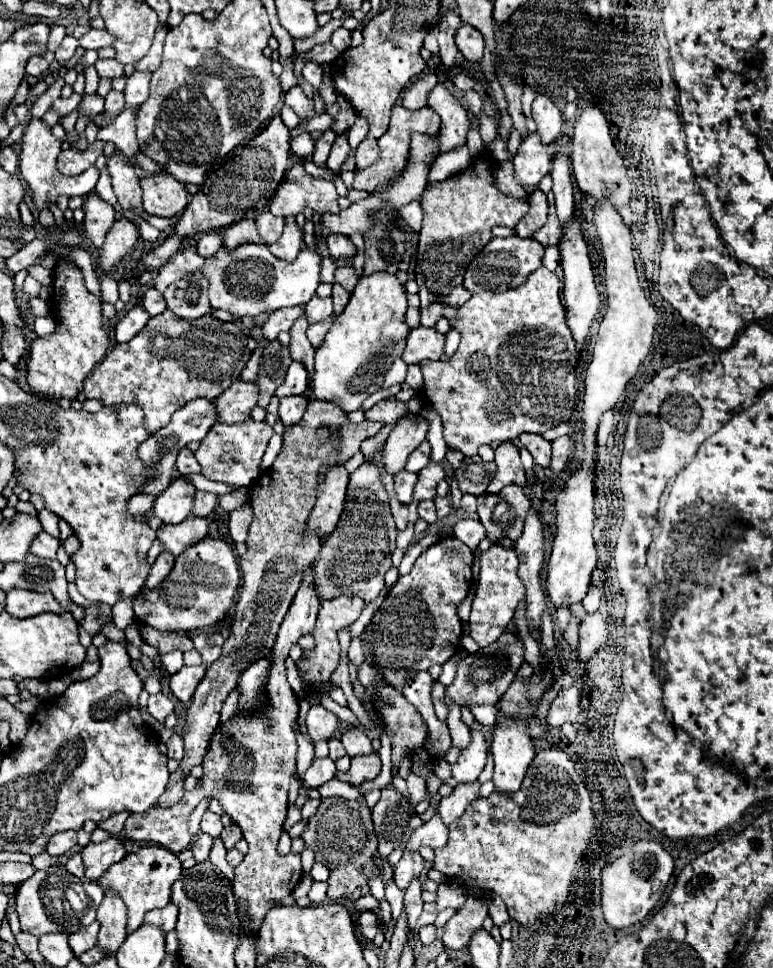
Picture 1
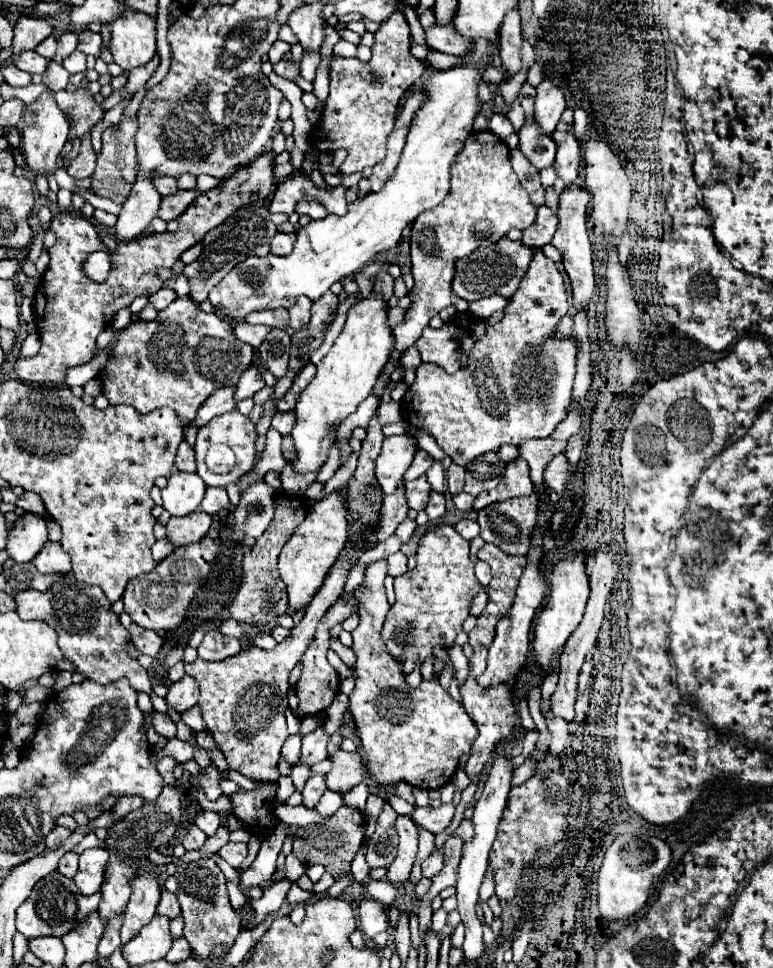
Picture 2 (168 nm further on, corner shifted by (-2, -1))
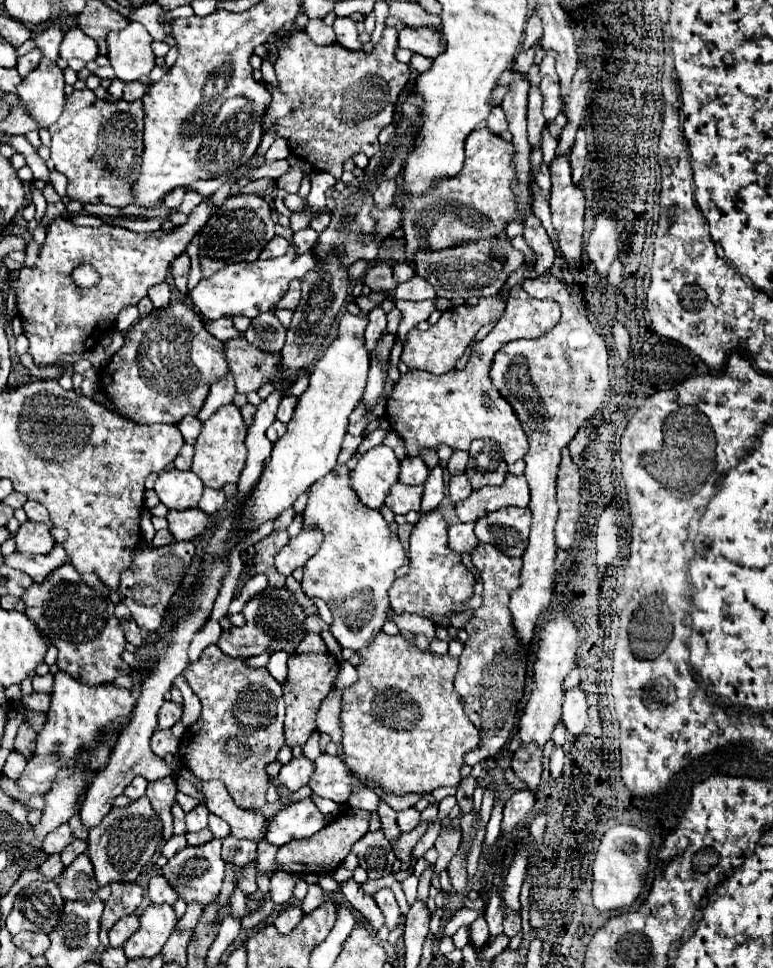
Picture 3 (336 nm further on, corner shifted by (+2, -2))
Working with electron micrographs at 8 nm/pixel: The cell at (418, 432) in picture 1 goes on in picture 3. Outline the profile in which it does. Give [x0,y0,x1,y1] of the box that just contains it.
[351,444,401,508]

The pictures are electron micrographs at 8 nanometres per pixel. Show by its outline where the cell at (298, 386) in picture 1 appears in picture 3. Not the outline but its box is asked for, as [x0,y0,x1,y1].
[277,394,297,424]

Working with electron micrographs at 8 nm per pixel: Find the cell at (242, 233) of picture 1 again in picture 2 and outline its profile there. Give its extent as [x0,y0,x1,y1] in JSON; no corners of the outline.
[183,203,277,303]

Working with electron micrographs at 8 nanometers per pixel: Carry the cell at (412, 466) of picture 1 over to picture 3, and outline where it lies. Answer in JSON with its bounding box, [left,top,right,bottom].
[399,456,429,484]

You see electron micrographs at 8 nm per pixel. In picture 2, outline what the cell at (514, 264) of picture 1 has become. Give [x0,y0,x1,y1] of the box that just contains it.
[453,237,533,301]

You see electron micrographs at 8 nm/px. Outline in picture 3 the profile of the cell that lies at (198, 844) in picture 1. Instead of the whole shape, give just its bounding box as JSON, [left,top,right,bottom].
[173,802,187,834]

